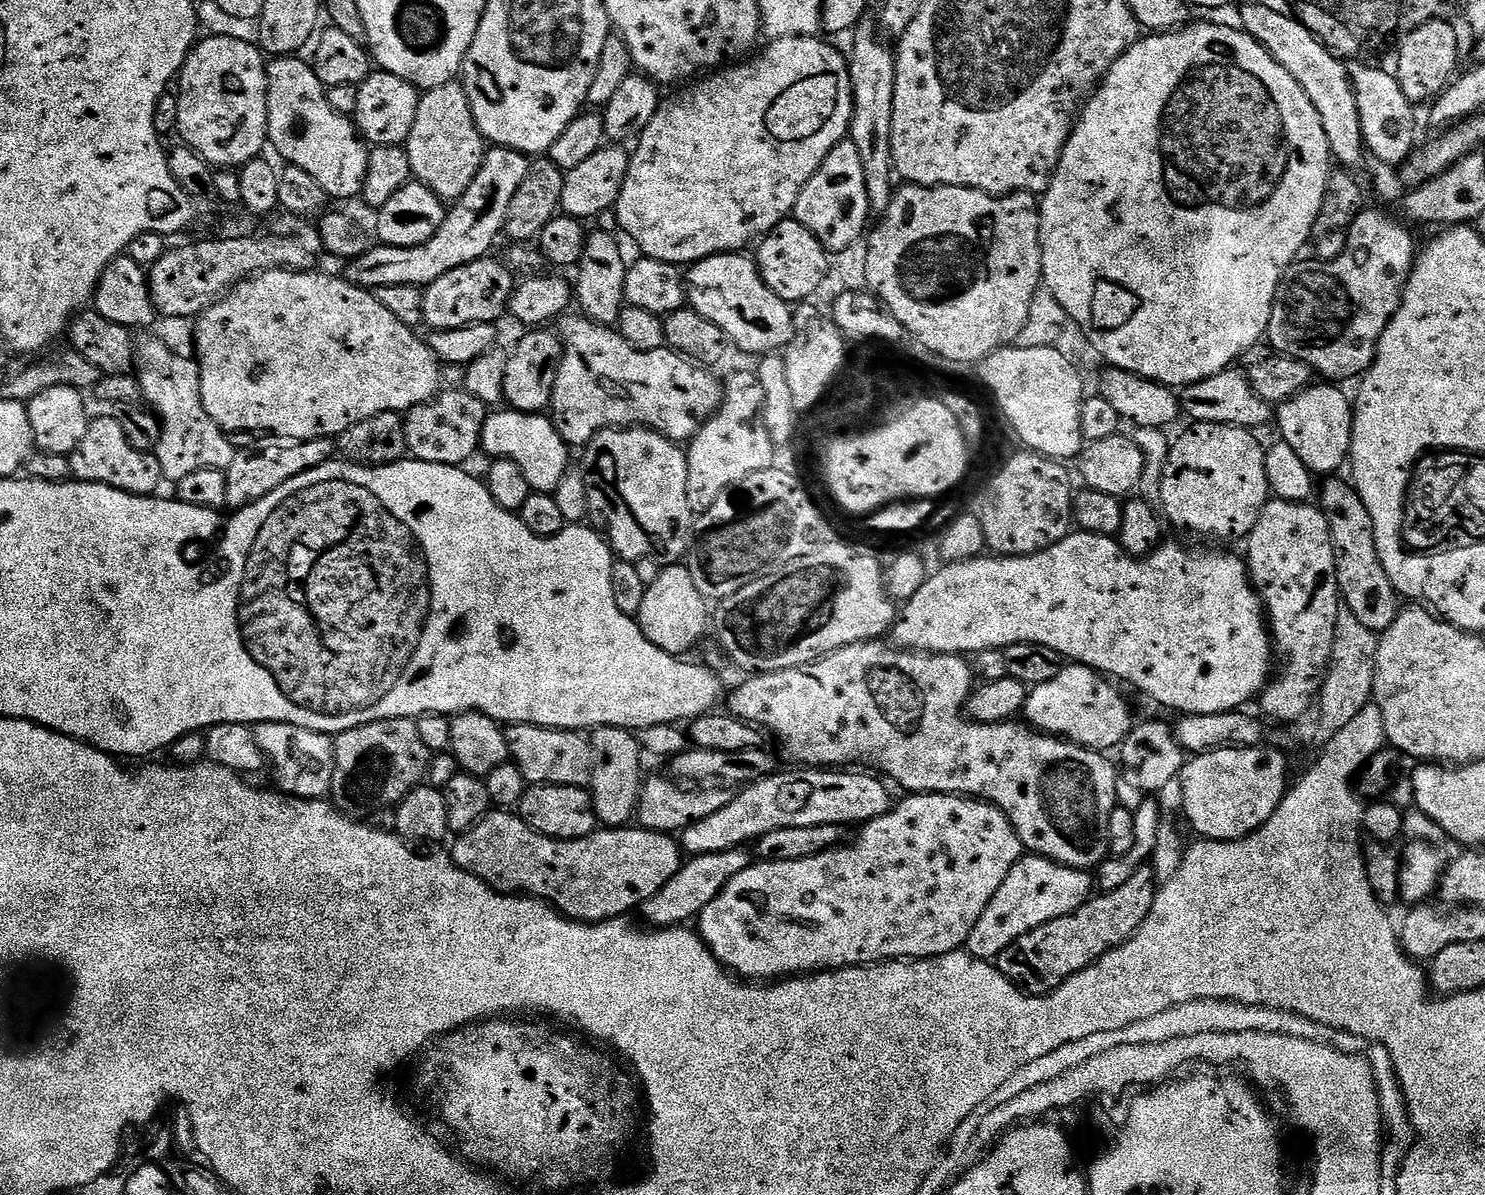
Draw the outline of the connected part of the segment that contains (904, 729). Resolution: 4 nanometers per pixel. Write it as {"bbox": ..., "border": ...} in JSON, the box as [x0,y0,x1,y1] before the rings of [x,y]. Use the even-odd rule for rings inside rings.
{"bbox":[728,642,1117,870],"border":[[[865,642],[863,644],[851,644],[845,648],[839,648],[836,652],[829,652],[827,656],[823,657],[819,662],[811,665],[807,670],[804,668],[791,668],[790,670],[782,670],[781,672],[761,672],[759,674],[752,674],[747,677],[748,681],[729,698],[728,704],[730,707],[731,715],[735,716],[738,720],[743,720],[746,724],[751,724],[765,733],[768,732],[772,736],[776,736],[776,740],[780,743],[780,748],[784,751],[784,756],[788,760],[793,760],[793,765],[803,766],[808,770],[844,770],[849,766],[864,766],[860,764],[873,764],[876,768],[881,768],[885,772],[883,775],[887,777],[893,785],[897,784],[900,788],[905,788],[903,791],[908,794],[927,794],[930,796],[962,796],[965,798],[971,798],[974,800],[983,800],[985,804],[992,804],[993,807],[999,808],[1003,816],[1005,816],[1012,824],[1013,830],[1018,834],[1018,838],[1024,843],[1025,849],[1031,855],[1044,856],[1047,860],[1052,860],[1055,864],[1064,864],[1067,868],[1079,868],[1081,870],[1096,870],[1099,869],[1100,865],[1104,863],[1108,856],[1108,819],[1112,813],[1114,805],[1117,803],[1116,800],[1116,772],[1111,768],[1110,765],[1104,761],[1105,757],[1099,752],[1094,752],[1090,748],[1081,748],[1078,744],[1069,744],[1067,740],[1063,738],[1055,738],[1042,732],[1035,730],[1024,722],[1009,722],[1006,724],[973,724],[971,720],[965,718],[962,713],[965,711],[968,698],[974,691],[974,668],[971,663],[968,664],[963,655],[958,656],[938,656],[935,654],[917,654],[911,650],[900,650],[897,651],[895,647],[889,646],[884,642]]]}

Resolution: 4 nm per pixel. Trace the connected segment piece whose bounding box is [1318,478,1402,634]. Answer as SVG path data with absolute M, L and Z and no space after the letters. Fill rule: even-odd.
M1328 478L1321 483L1325 483L1321 488L1319 485L1318 507L1326 518L1326 526L1330 526L1340 598L1350 606L1362 626L1379 634L1392 625L1402 604L1399 604L1401 601L1396 587L1392 585L1390 578L1386 578L1386 570L1382 570L1382 562L1374 546L1374 526L1362 498L1347 479L1336 479L1340 478Z

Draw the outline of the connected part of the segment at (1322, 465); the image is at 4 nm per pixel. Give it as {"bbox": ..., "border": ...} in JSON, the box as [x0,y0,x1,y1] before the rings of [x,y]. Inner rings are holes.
{"bbox":[1274,382,1352,478],"border":[[[1320,382],[1309,386],[1303,392],[1289,398],[1279,405],[1274,412],[1274,424],[1280,427],[1279,439],[1302,458],[1308,471],[1324,478],[1336,474],[1340,467],[1345,467],[1352,451],[1352,409],[1350,396],[1343,392],[1343,387]]]}

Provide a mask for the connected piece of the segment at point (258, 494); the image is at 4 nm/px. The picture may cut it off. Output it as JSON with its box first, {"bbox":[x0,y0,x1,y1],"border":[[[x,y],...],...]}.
{"bbox":[226,438,337,510],"border":[[[329,438],[326,440],[306,440],[303,442],[292,442],[287,446],[276,446],[280,448],[268,448],[265,452],[243,452],[237,451],[236,456],[230,462],[226,473],[226,498],[227,507],[232,510],[239,510],[266,498],[271,492],[280,492],[283,484],[291,482],[295,476],[300,476],[303,472],[308,472],[311,468],[320,468],[331,456],[337,455],[336,440]]]}

